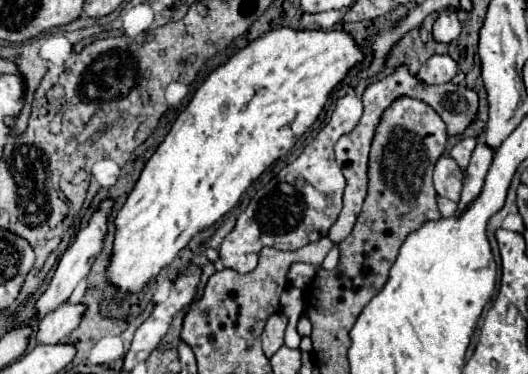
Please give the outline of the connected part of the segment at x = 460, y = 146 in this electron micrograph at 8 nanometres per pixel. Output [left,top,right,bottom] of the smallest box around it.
[450,138,476,172]

